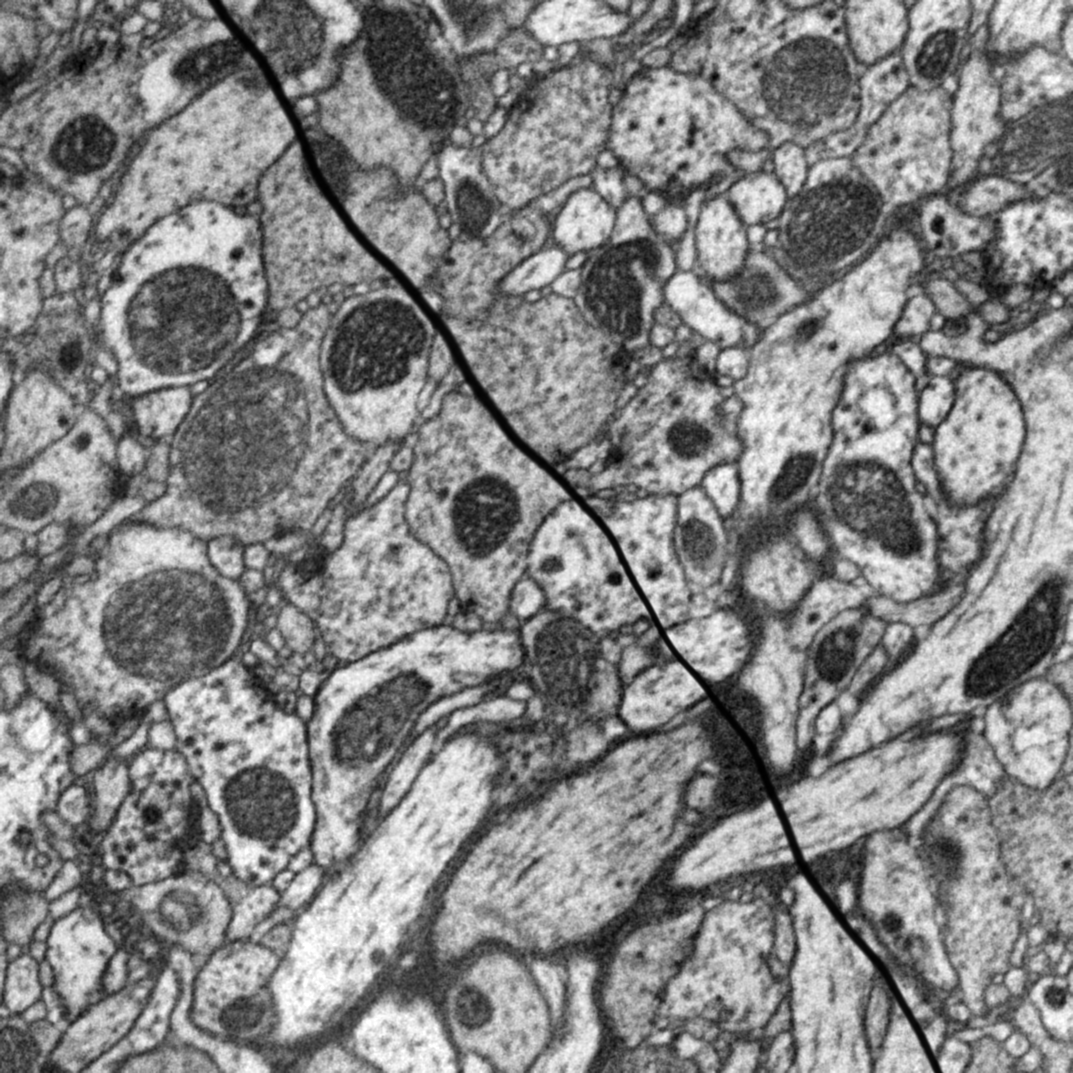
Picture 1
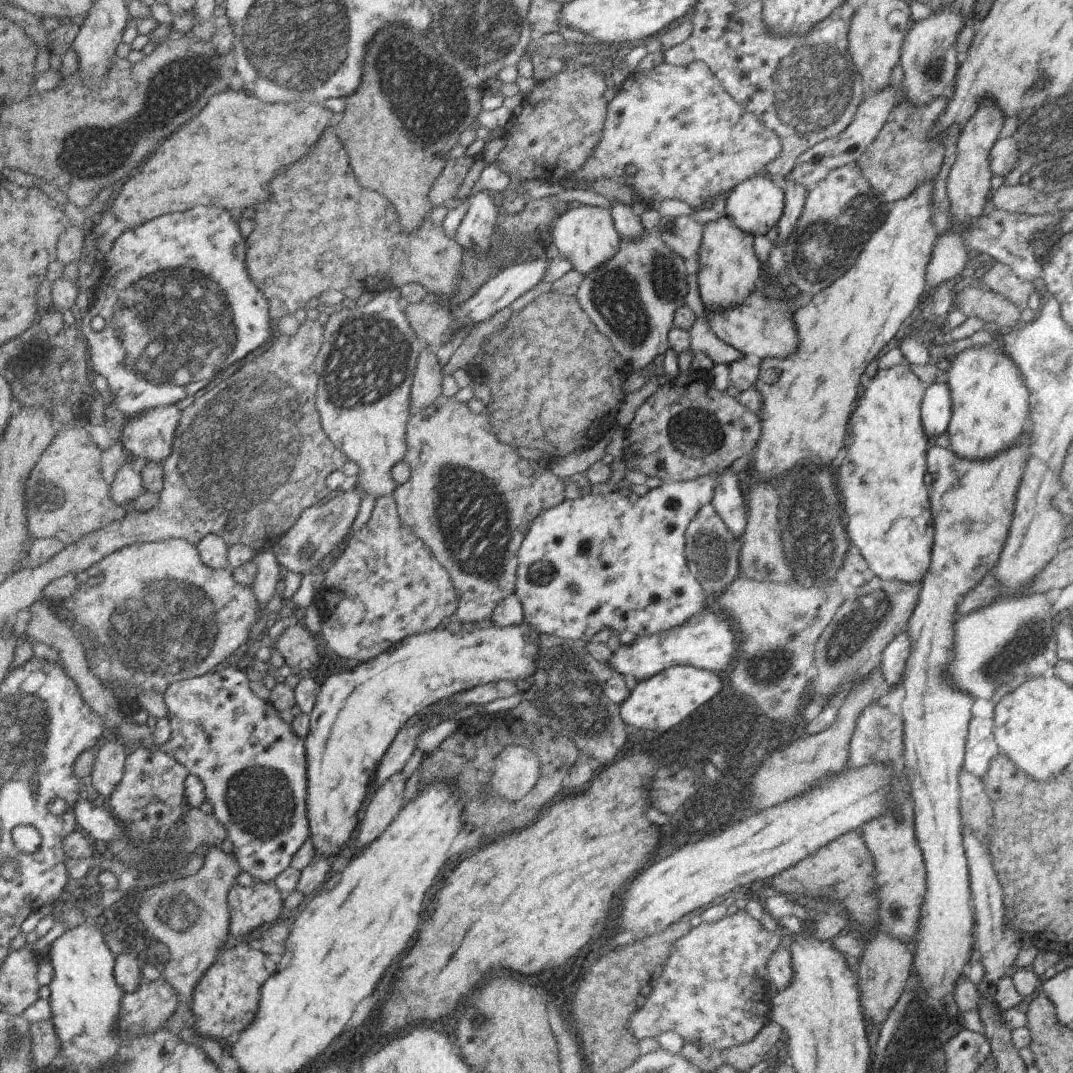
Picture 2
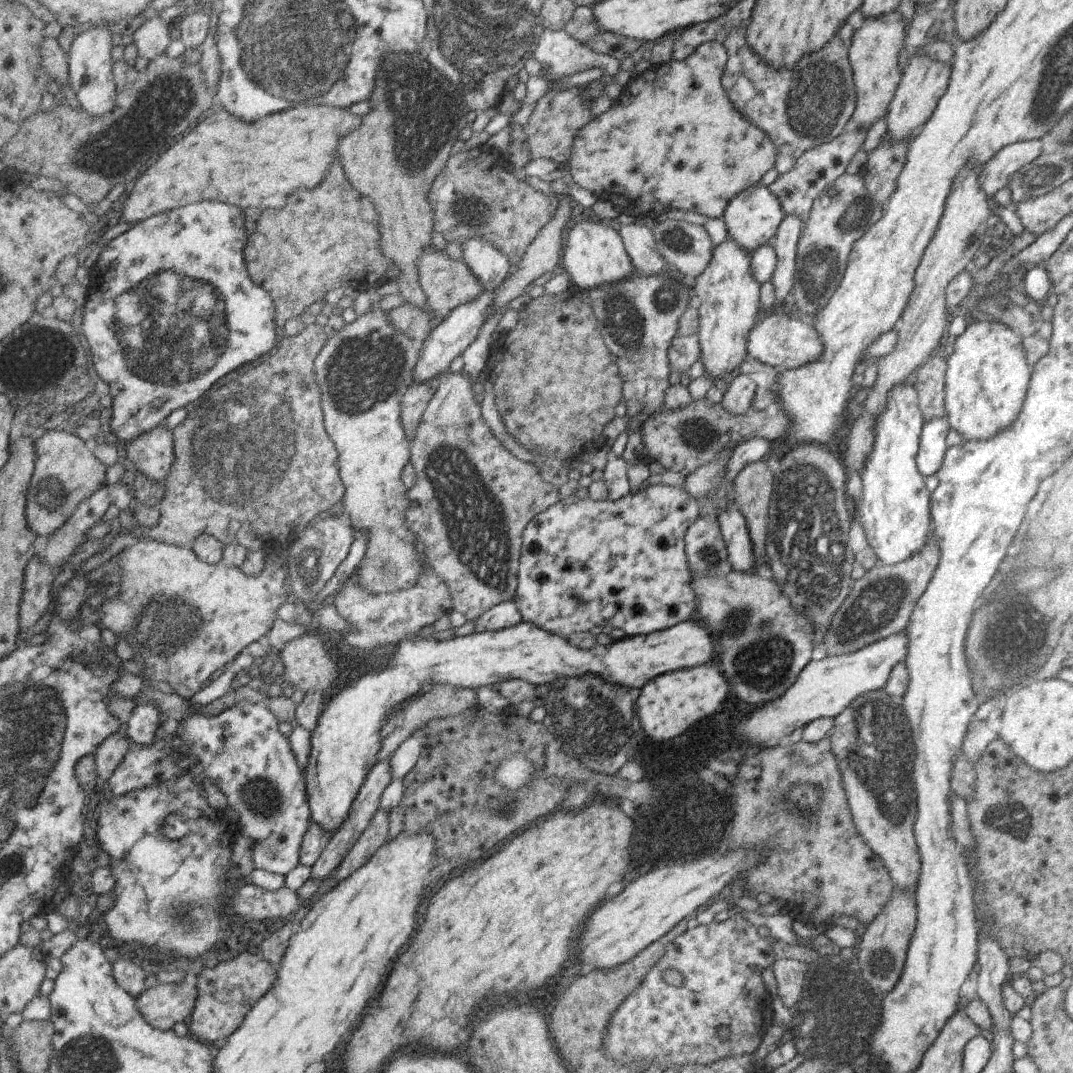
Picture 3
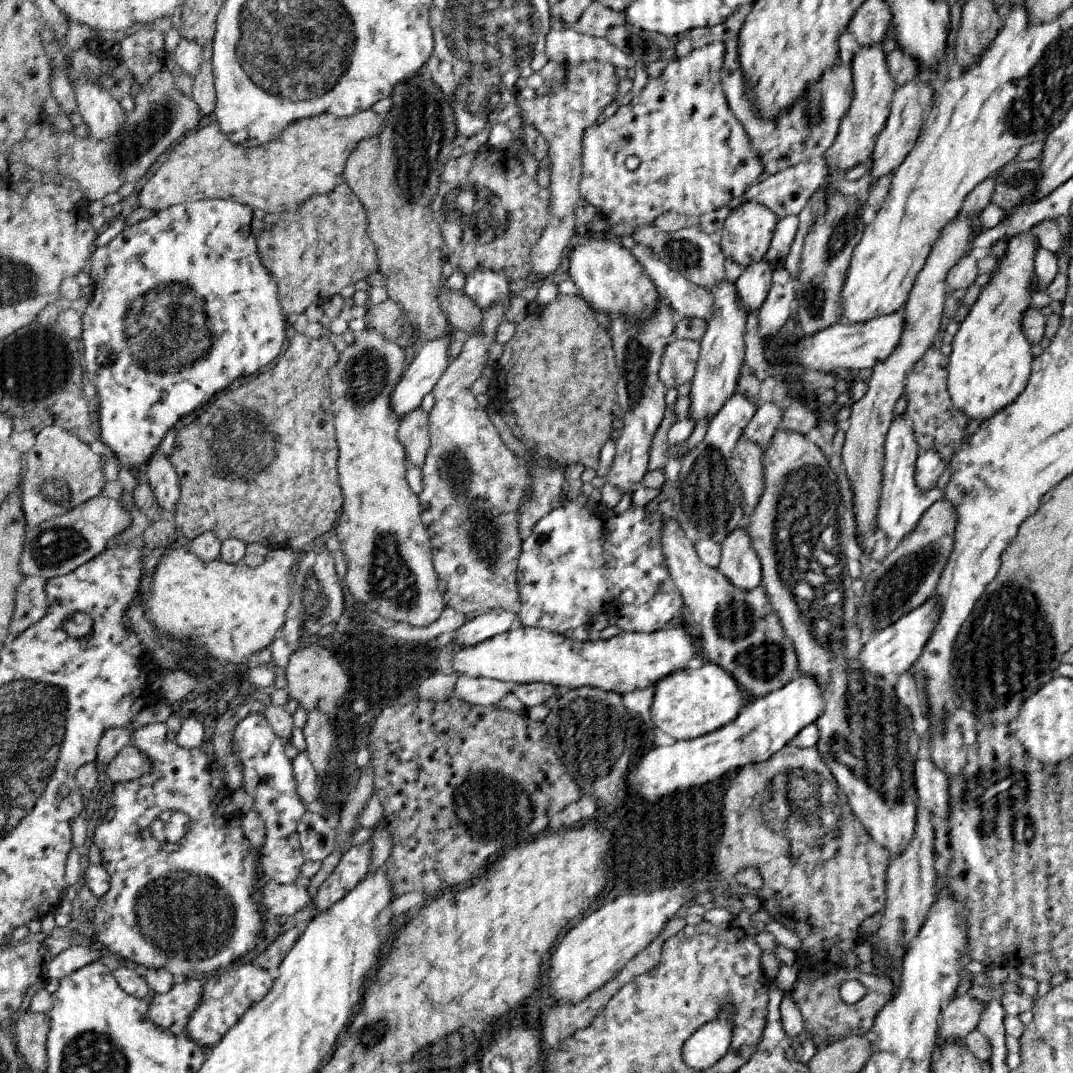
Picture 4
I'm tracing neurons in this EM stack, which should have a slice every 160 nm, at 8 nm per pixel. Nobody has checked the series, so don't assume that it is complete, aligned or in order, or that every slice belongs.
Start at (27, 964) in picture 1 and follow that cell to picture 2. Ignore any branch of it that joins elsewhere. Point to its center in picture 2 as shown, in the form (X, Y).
(19, 987)

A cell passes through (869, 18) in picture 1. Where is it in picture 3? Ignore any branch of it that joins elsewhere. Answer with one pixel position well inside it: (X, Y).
(874, 50)

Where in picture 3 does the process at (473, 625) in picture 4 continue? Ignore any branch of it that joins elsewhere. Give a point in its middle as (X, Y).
(505, 615)

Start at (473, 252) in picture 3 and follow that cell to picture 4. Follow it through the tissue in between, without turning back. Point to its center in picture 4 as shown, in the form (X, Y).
(486, 288)

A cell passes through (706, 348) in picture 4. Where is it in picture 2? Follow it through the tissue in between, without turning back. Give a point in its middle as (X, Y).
(729, 272)

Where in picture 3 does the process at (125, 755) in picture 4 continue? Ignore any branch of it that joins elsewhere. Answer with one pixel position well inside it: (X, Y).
(145, 766)

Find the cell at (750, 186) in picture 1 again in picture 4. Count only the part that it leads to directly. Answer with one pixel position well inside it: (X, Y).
(747, 238)

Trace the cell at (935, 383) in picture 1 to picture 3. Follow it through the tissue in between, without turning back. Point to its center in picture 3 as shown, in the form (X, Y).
(933, 450)

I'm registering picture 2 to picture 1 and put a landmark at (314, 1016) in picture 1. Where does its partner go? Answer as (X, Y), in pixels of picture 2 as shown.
(312, 1017)

